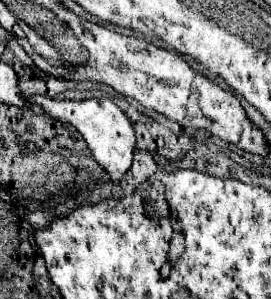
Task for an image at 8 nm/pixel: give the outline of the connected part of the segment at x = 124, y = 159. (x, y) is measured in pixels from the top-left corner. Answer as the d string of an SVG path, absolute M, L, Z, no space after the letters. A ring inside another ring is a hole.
M34 95L30 97L30 103L36 103L38 107L44 109L50 117L56 117L60 121L72 123L82 137L88 143L88 149L92 151L94 159L114 183L118 183L132 167L132 157L136 149L136 135L132 121L124 115L124 111L112 101L112 99L84 99L84 101L60 101L60 99L50 99L50 97L40 97Z

